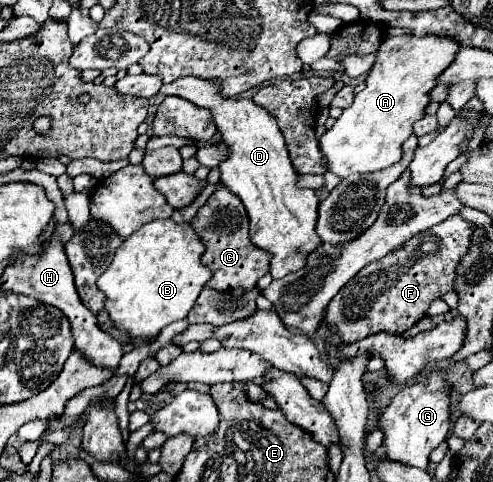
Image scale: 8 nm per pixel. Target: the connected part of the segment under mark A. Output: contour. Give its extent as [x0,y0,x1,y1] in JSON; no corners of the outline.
[319,35,459,179]

